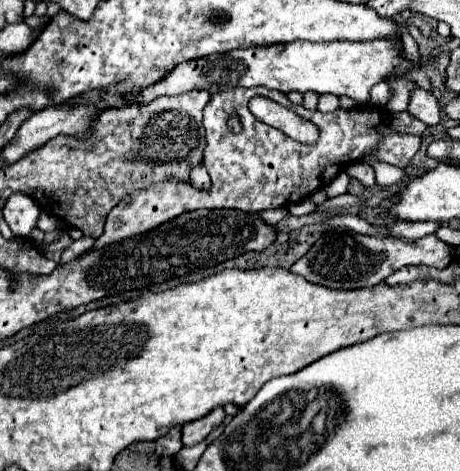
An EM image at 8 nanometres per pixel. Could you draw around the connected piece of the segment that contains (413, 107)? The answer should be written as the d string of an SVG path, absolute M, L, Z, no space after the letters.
M414 83L414 89L410 91L410 105L408 111L416 117L420 117L426 125L438 125L440 123L440 105L436 97L422 89L418 83Z

